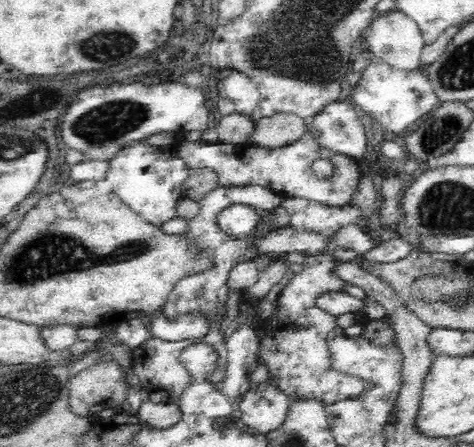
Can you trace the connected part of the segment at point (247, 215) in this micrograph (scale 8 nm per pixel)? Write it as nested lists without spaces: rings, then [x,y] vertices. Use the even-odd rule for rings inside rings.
[[[231,205],[216,217],[218,228],[238,240],[248,237],[260,222],[258,210],[246,205]]]

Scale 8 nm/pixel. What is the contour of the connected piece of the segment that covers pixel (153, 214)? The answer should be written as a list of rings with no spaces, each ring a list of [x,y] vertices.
[[[138,141],[122,147],[111,158],[105,177],[110,180],[114,194],[146,222],[159,227],[172,218],[178,218],[178,202],[184,198],[183,182],[188,178],[189,172],[190,169],[178,156],[174,144],[152,146]]]

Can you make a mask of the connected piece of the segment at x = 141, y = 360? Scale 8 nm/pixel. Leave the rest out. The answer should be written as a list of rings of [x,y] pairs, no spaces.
[[[155,338],[133,349],[132,368],[140,380],[140,385],[148,394],[158,392],[165,403],[178,403],[183,398],[185,390],[191,384],[192,375],[180,363],[179,356],[189,344],[188,340],[170,342]]]

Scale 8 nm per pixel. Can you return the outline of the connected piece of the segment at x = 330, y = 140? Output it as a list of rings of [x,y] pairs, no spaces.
[[[349,100],[328,104],[313,118],[311,133],[315,141],[337,154],[337,157],[346,156],[362,161],[368,140],[357,109]]]

